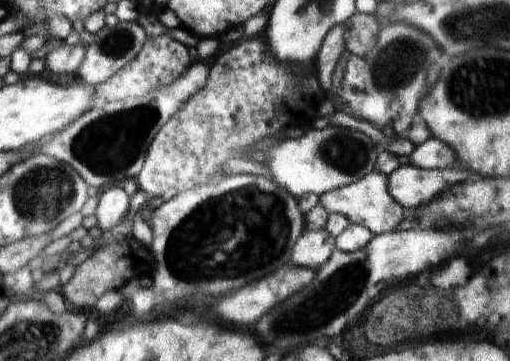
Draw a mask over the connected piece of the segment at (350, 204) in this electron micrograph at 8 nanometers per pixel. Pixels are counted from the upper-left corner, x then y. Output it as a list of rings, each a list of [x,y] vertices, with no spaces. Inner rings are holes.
[[[376,169],[364,175],[359,181],[349,185],[327,191],[319,196],[319,203],[327,213],[340,213],[349,219],[350,223],[362,225],[377,235],[380,233],[392,232],[403,221],[405,213],[403,208],[391,195],[389,195],[389,179]]]

